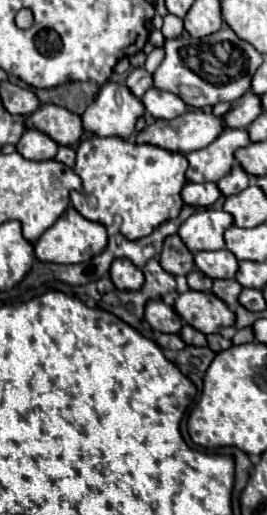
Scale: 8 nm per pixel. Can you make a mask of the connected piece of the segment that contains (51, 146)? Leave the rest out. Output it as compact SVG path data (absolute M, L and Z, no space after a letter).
M30 127L26 129L26 133L22 135L16 147L18 147L18 153L22 153L26 159L44 161L44 159L54 159L60 145L54 139L50 139L46 133Z

